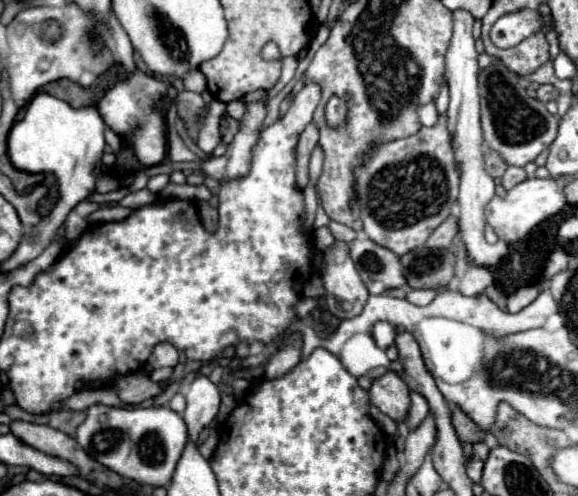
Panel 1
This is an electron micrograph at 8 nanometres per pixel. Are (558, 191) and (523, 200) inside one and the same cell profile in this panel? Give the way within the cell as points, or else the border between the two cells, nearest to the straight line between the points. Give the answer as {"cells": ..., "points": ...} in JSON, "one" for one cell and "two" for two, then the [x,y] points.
{"cells":"one","points":[[540,193]]}

